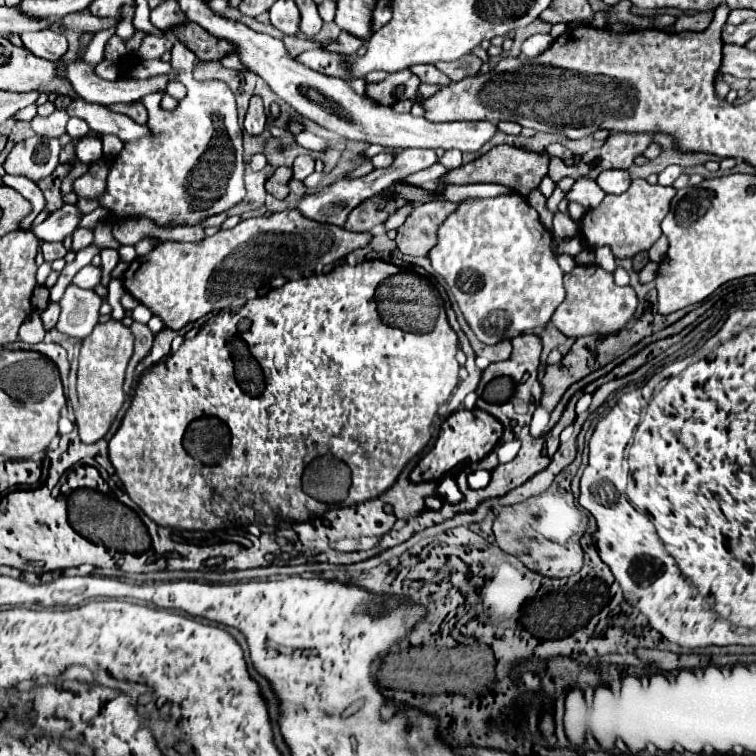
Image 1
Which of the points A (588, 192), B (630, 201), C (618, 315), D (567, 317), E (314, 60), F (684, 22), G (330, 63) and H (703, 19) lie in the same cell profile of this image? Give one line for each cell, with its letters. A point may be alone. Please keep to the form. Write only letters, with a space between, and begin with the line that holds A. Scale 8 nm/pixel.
A
B
C D
E G
F H

